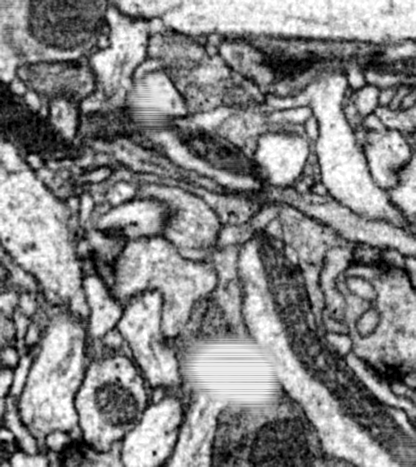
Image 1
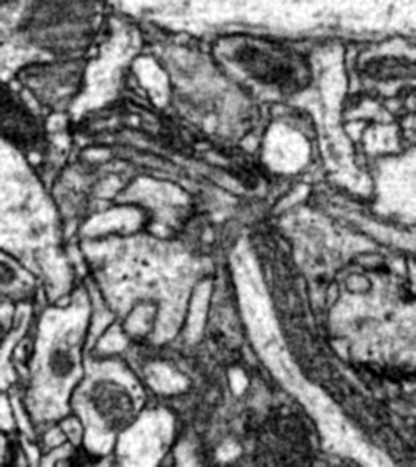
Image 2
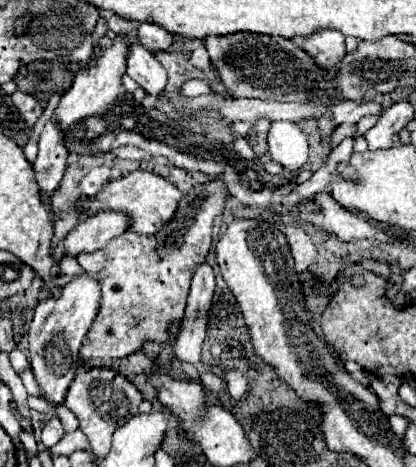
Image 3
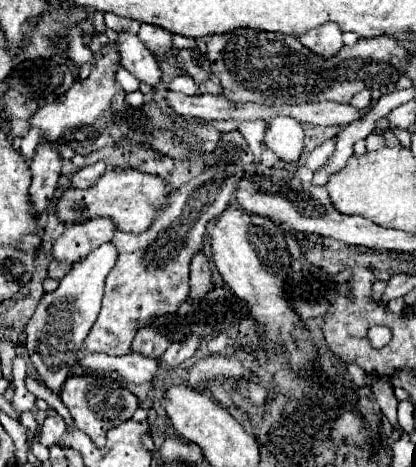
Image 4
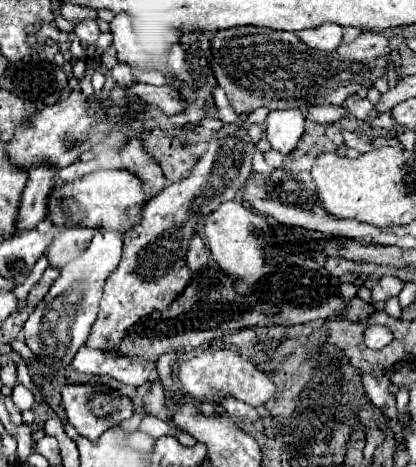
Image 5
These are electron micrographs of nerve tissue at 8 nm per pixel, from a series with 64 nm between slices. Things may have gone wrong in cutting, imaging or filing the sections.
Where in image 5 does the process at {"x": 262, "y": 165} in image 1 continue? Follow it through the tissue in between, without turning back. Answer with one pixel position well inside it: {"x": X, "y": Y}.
{"x": 285, "y": 128}

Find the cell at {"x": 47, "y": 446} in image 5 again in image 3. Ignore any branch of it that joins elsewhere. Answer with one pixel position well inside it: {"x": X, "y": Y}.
{"x": 63, "y": 466}

